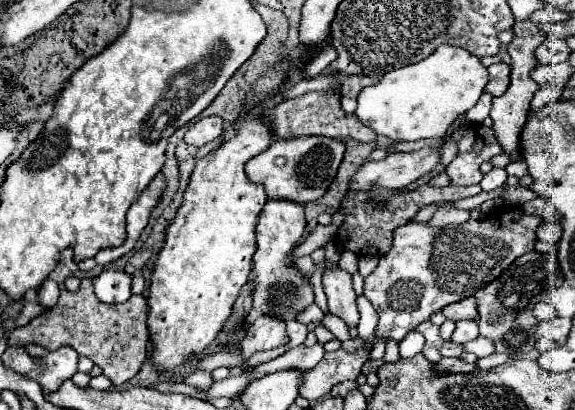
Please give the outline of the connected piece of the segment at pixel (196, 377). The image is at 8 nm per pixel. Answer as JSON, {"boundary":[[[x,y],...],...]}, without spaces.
{"boundary":[[[196,370],[192,374],[186,374],[182,378],[182,382],[186,384],[192,384],[196,388],[208,388],[212,384],[212,378],[210,378],[210,372],[204,372],[204,370]]]}

